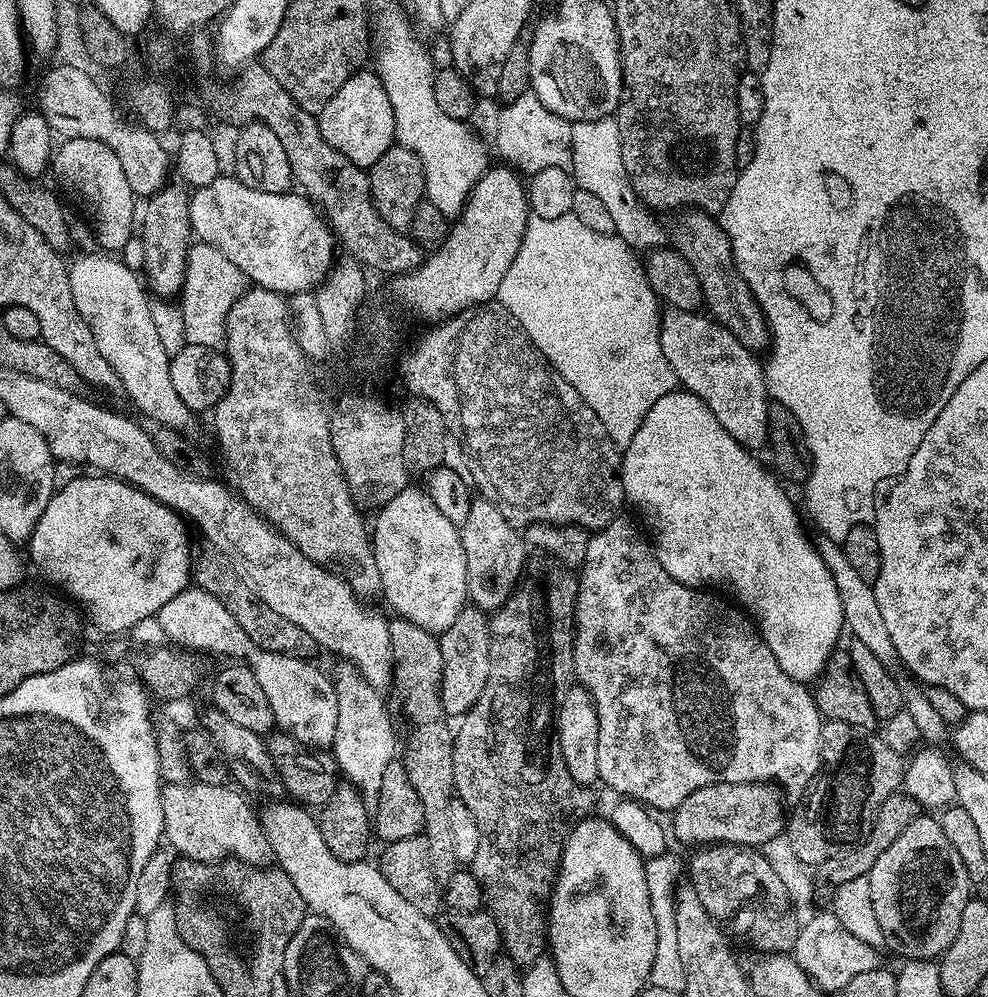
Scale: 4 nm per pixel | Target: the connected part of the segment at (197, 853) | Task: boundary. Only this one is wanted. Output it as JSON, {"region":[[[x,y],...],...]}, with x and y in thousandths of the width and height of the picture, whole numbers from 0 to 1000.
{"region":[[[167,785],[162,795],[166,813],[165,842],[174,847],[183,860],[192,863],[203,863],[213,867],[234,861],[244,863],[246,867],[270,868],[276,862],[276,857],[267,830],[263,826],[260,811],[255,811],[247,803],[246,793],[233,789],[235,788],[230,785]]]}

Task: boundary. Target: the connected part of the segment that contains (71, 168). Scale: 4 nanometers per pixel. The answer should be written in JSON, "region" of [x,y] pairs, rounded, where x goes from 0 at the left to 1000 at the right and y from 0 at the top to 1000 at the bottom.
{"region":[[[66,139],[63,145],[65,148],[58,147],[55,152],[55,173],[57,169],[58,183],[66,185],[66,195],[89,216],[89,221],[97,232],[97,241],[102,245],[100,248],[109,255],[120,254],[136,237],[136,217],[134,221],[136,196],[131,184],[128,183],[121,161],[101,141]]]}

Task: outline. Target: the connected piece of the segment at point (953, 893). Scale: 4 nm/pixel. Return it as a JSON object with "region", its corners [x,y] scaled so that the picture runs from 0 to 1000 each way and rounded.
{"region":[[[931,816],[921,828],[893,853],[885,869],[877,876],[886,920],[895,938],[896,952],[921,963],[947,963],[970,941],[974,913],[982,901],[982,884],[974,861],[953,837],[950,821]]]}

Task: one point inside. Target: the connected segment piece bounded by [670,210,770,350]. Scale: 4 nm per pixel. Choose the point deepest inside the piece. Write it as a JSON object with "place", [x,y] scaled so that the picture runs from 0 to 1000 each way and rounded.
{"place":[707,237]}

